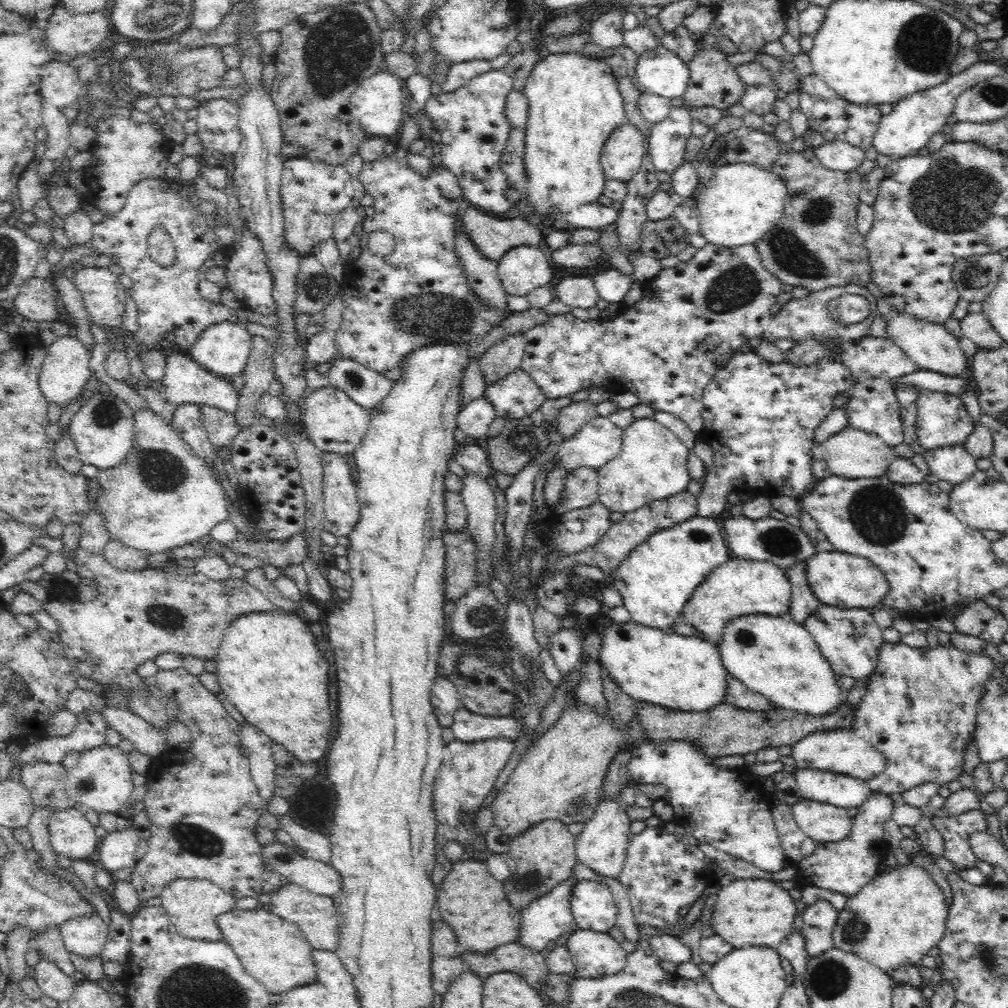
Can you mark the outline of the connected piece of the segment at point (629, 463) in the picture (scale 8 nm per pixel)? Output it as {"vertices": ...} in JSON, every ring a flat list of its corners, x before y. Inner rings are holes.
{"vertices":[[635,419,622,429,620,453,597,471,599,502,610,513,617,510,628,513,650,502,686,492,691,480,687,468,689,451,674,432,656,419]]}

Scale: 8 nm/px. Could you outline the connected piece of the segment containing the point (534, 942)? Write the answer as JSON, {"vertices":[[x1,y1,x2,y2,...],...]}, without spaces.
{"vertices":[[570,878,567,881,561,882,548,894,537,898,521,910,520,935,516,940,517,944,520,944,525,950,540,952,551,948,559,936,562,936,571,929,572,925,574,925,574,917,570,910,570,896,572,896,572,886,577,881,574,878]]}

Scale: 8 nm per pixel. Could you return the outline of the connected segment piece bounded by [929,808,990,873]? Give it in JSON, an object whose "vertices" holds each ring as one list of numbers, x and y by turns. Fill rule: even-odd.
{"vertices":[[930,808,930,813,931,825,943,838,943,857,952,863,954,872,976,868,980,860,969,845,969,838,974,833,989,832,986,814,976,809,947,814,942,808]]}

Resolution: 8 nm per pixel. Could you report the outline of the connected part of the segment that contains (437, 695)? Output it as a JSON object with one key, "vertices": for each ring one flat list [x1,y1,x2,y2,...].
{"vertices":[[438,675,432,687,431,697,431,705,439,723,443,727,449,727,452,724,454,712,462,706,455,684,447,677]]}

